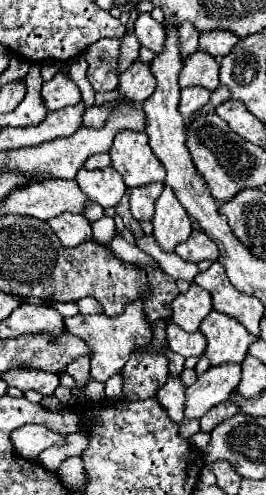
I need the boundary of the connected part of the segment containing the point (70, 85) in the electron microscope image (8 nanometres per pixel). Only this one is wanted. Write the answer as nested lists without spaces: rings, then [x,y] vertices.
[[[56,73],[52,81],[43,84],[40,95],[42,95],[42,101],[48,111],[76,105],[80,101],[80,89],[76,87],[76,83],[72,79],[64,77],[62,73]]]

